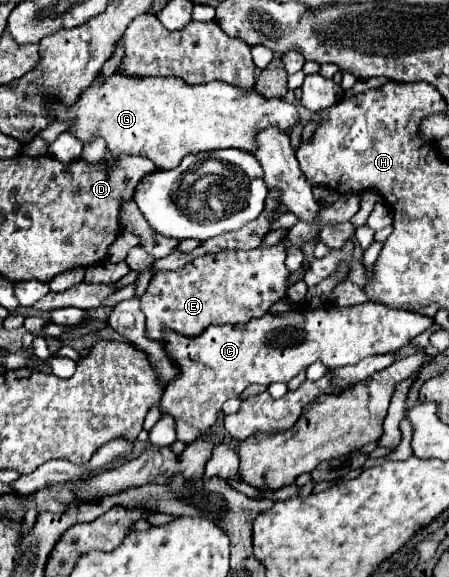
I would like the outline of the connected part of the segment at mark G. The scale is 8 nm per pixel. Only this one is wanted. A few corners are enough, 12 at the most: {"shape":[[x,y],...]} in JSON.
{"shape":[[95,79],[55,121],[111,155],[175,169],[185,155],[255,153],[295,105],[225,81]]}

